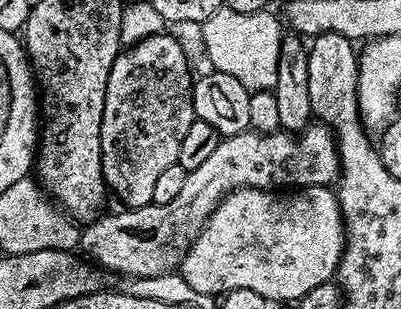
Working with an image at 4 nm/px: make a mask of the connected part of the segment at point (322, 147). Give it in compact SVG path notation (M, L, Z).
M311 123L296 135L284 131L246 131L222 137L219 147L215 147L210 157L199 163L199 167L188 170L187 183L183 183L178 197L171 199L171 203L138 209L122 208L121 213L106 212L81 229L79 245L82 250L86 249L84 252L90 262L110 274L161 277L180 266L215 207L219 207L219 203L234 189L281 191L286 187L332 186L340 171L341 160L333 131L320 123Z

